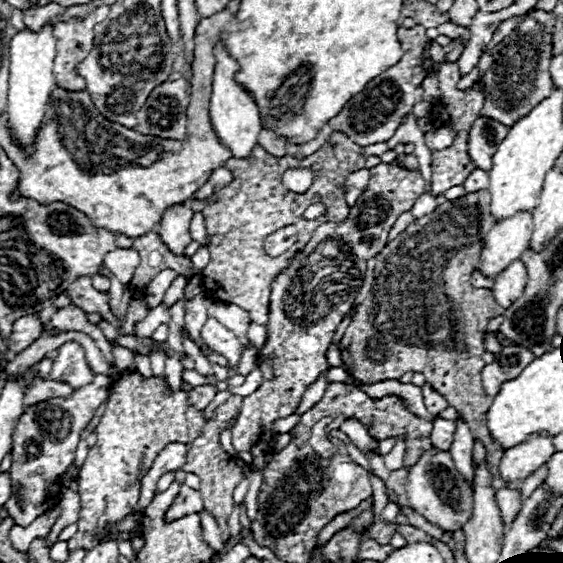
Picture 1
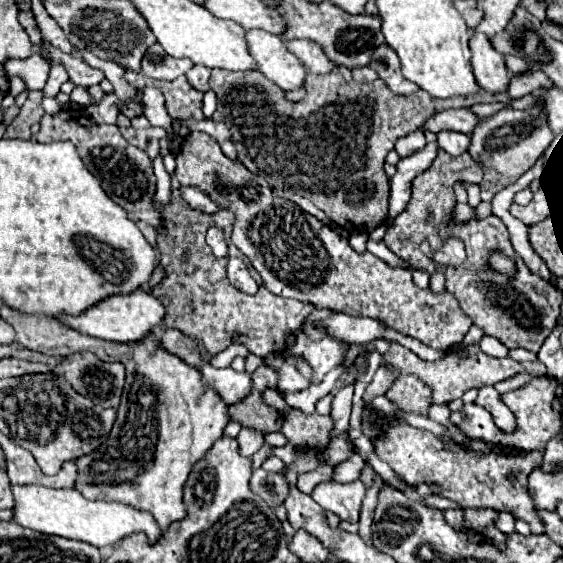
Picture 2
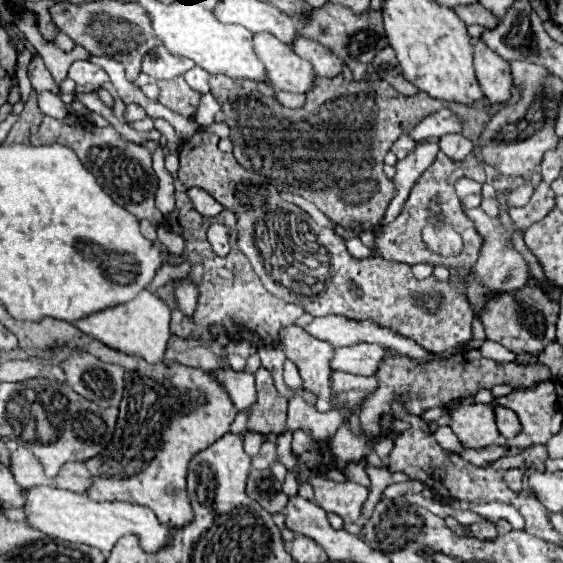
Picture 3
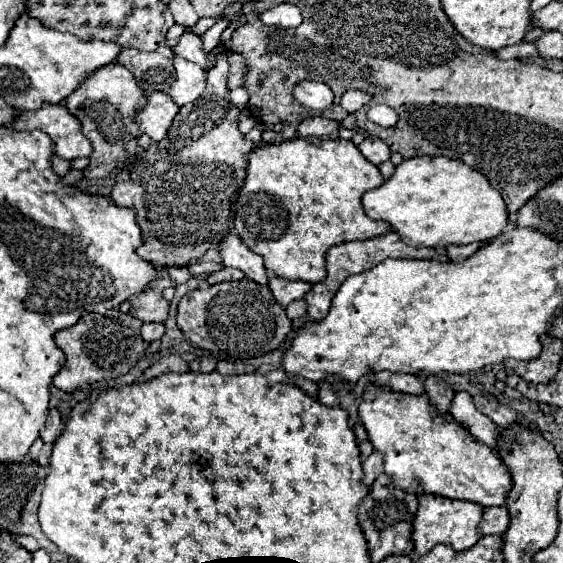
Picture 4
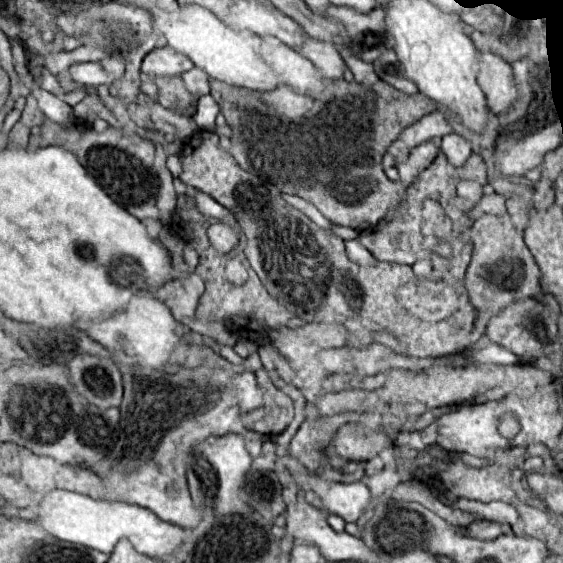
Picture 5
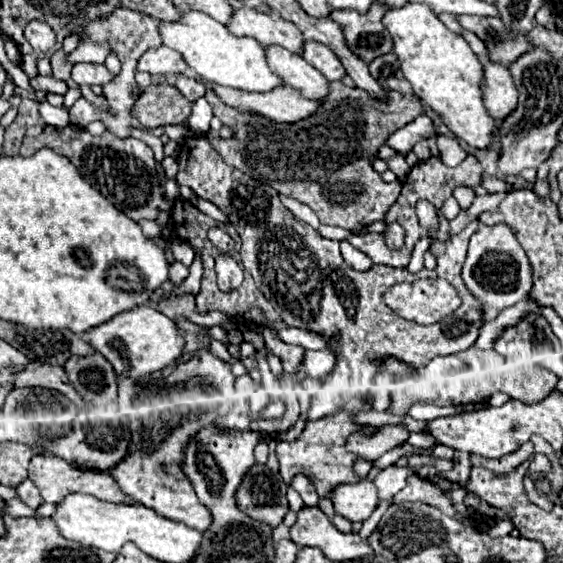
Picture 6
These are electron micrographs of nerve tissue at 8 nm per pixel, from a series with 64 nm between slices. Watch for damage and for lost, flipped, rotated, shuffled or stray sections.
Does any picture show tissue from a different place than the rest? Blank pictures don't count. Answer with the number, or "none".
4

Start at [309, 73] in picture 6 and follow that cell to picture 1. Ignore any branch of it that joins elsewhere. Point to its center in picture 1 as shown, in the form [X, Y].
[507, 241]

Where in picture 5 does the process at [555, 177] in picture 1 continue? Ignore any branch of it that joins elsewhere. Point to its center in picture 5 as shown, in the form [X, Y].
[265, 21]

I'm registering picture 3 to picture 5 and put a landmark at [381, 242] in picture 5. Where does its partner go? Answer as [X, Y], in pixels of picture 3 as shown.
[381, 242]

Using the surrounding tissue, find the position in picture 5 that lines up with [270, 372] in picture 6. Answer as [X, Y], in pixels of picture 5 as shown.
[275, 371]

